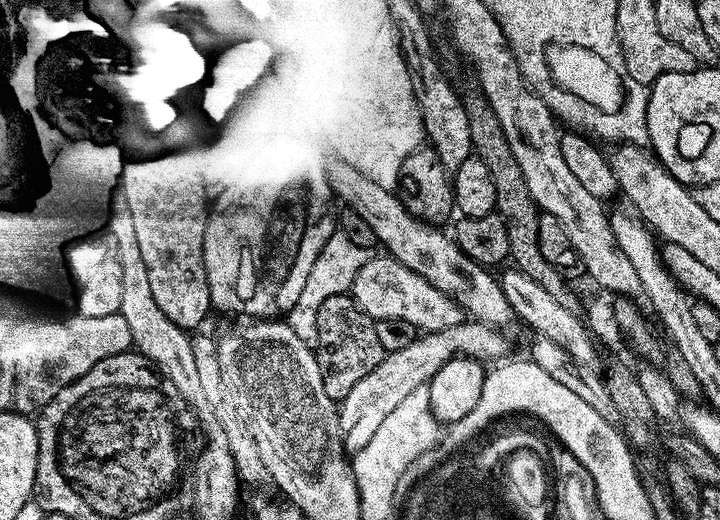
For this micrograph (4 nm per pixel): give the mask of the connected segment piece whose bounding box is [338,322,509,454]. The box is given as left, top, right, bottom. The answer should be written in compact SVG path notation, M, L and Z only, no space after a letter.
M465 322L421 335L413 344L406 346L406 350L387 353L384 361L370 374L366 374L366 378L362 378L362 382L358 382L358 386L354 386L354 390L350 390L350 394L346 394L339 405L340 431L345 449L352 454L360 452L362 446L374 438L374 430L386 422L386 414L392 413L408 395L414 394L414 390L428 385L442 370L442 366L456 357L466 356L481 362L503 361L509 355L507 338L503 331L490 325Z

